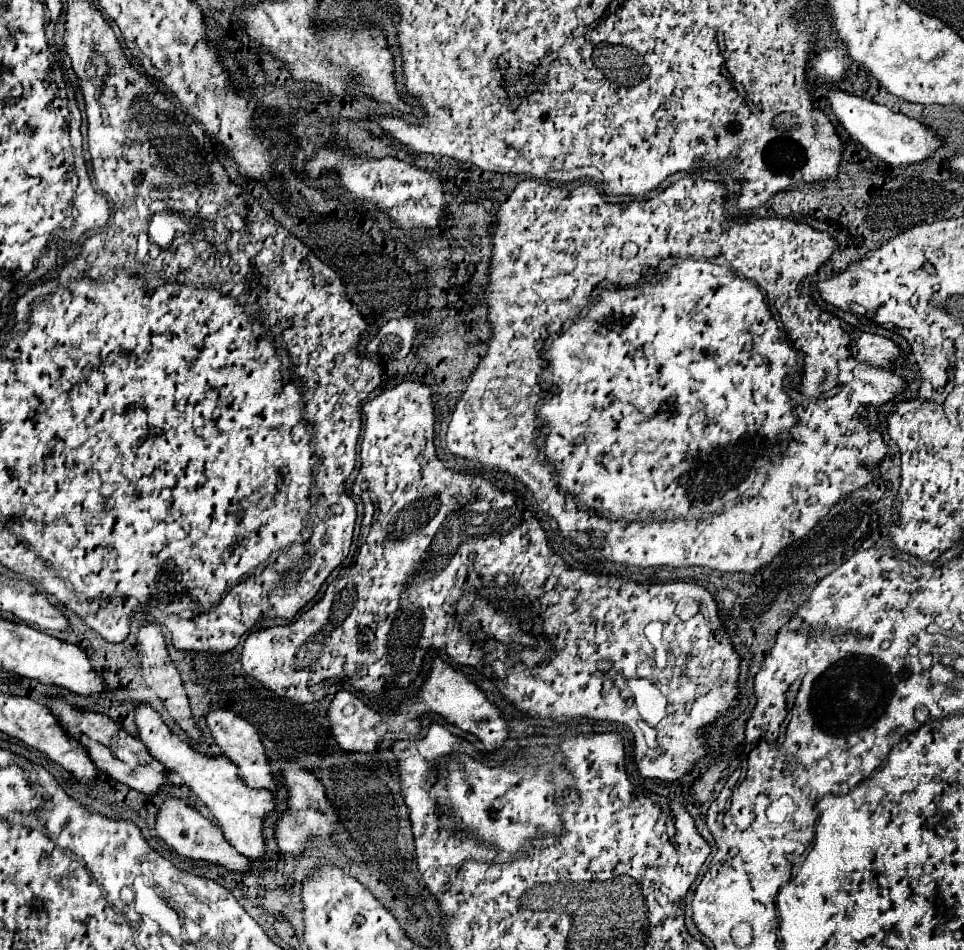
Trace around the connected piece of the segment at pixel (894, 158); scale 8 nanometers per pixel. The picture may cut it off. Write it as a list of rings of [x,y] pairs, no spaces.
[[[832,90],[830,92],[830,106],[832,112],[836,114],[838,122],[844,124],[846,132],[858,140],[868,152],[872,152],[874,156],[878,156],[880,160],[884,160],[890,166],[902,166],[902,164],[922,164],[928,158],[932,158],[932,154],[944,146],[944,140],[934,134],[932,130],[928,130],[922,122],[918,122],[916,118],[908,118],[906,114],[900,112],[892,112],[882,104],[870,102],[866,98],[848,94],[848,92],[840,92],[840,90]]]

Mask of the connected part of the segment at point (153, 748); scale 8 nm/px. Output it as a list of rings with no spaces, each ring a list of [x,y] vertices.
[[[140,704],[136,708],[136,726],[138,726],[138,738],[150,748],[150,754],[156,760],[160,760],[168,770],[178,772],[182,780],[194,790],[194,794],[214,812],[218,826],[224,830],[224,836],[230,840],[230,844],[252,860],[264,860],[266,846],[264,846],[262,830],[264,830],[264,820],[276,808],[274,794],[270,790],[250,788],[244,782],[244,778],[238,774],[238,768],[232,760],[224,756],[210,758],[190,748],[186,742],[182,742],[176,734],[170,732],[170,728],[160,718],[160,714],[150,706]]]

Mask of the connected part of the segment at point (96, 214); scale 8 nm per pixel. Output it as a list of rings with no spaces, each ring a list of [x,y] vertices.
[[[80,152],[76,154],[76,172],[80,176],[78,188],[76,188],[74,198],[72,198],[72,204],[78,210],[76,224],[82,224],[86,230],[88,228],[102,228],[106,225],[108,216],[110,216],[108,202],[106,202],[104,196],[94,192],[90,178],[88,178],[88,172],[86,172],[84,156]]]

